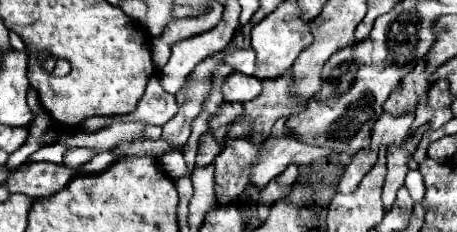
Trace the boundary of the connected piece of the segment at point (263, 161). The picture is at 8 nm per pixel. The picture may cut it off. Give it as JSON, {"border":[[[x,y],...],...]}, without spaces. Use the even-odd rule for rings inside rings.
{"border":[[[286,118],[276,120],[272,134],[262,142],[260,160],[252,168],[250,182],[258,188],[264,188],[272,178],[280,176],[286,166],[292,164],[320,164],[326,160],[332,150],[300,142],[294,134],[286,134]]]}

